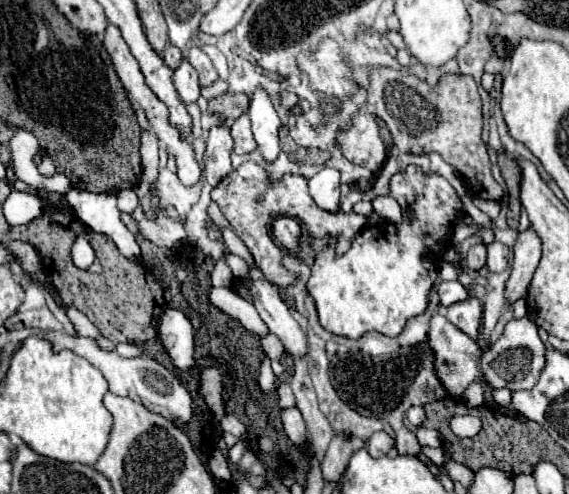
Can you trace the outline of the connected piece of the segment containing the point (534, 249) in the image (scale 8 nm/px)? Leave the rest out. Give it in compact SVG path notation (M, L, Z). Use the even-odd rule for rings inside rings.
M527 229L525 233L519 233L519 239L513 247L515 259L511 277L505 285L505 301L515 303L517 299L527 297L527 287L533 279L533 271L537 269L537 263L541 259L541 239L537 239L537 233L533 229Z

